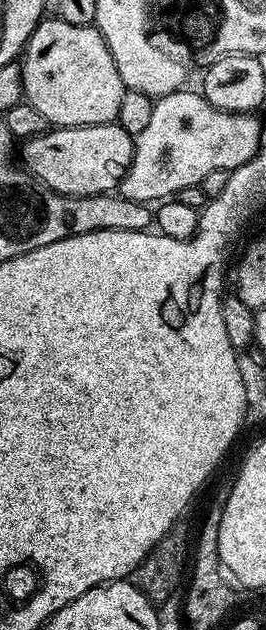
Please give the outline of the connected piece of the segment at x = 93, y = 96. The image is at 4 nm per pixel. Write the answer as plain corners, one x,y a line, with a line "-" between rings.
42,17
25,44
19,65
23,72
24,101
43,112
46,123
57,128
116,123
126,88
96,25
80,26

